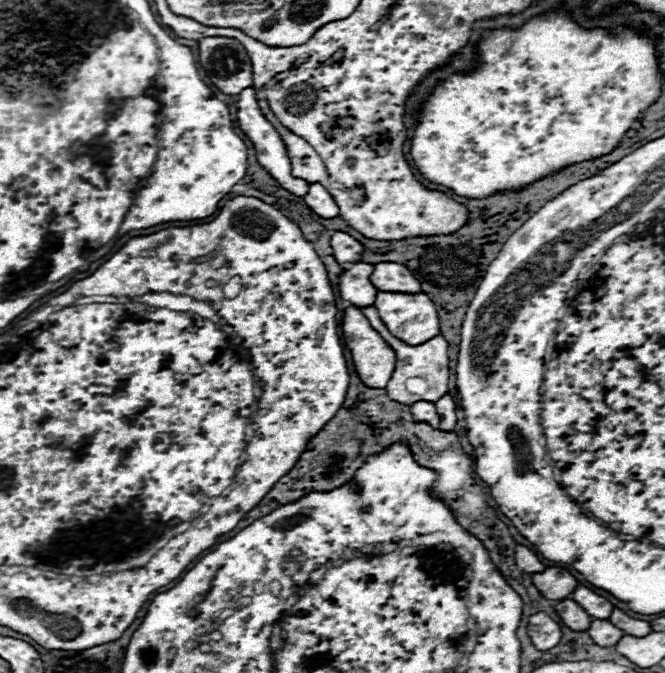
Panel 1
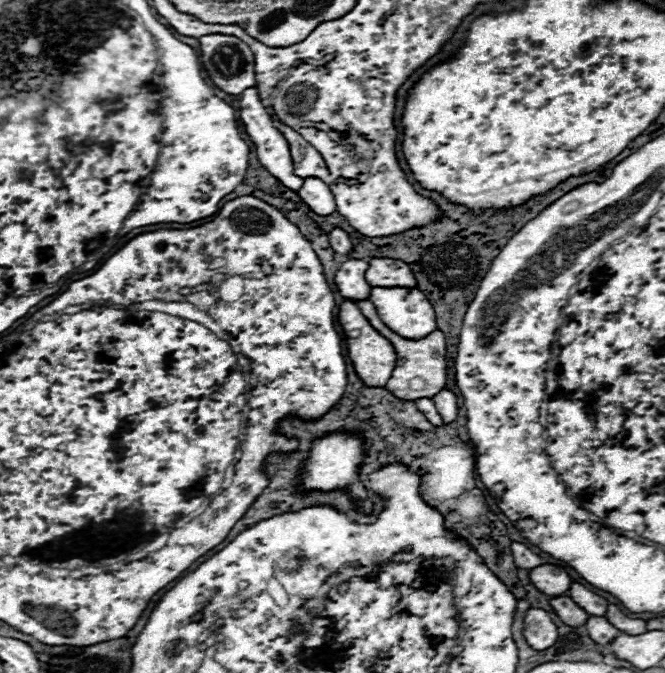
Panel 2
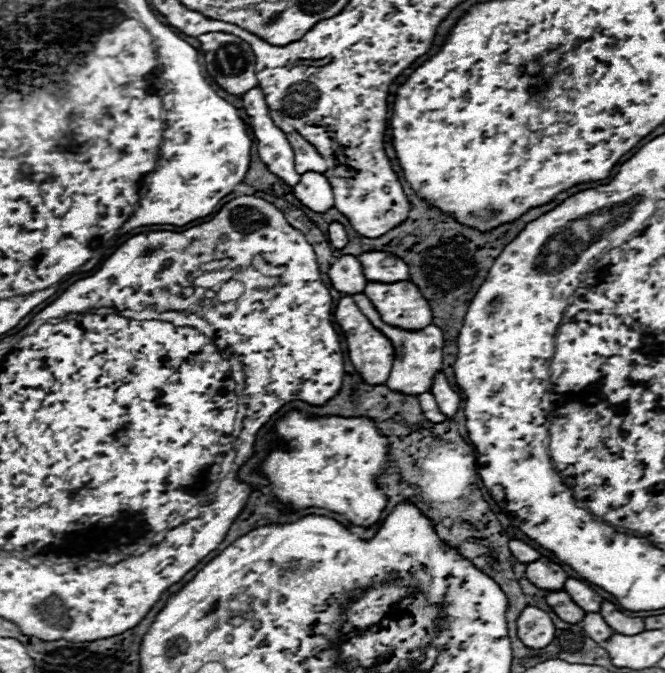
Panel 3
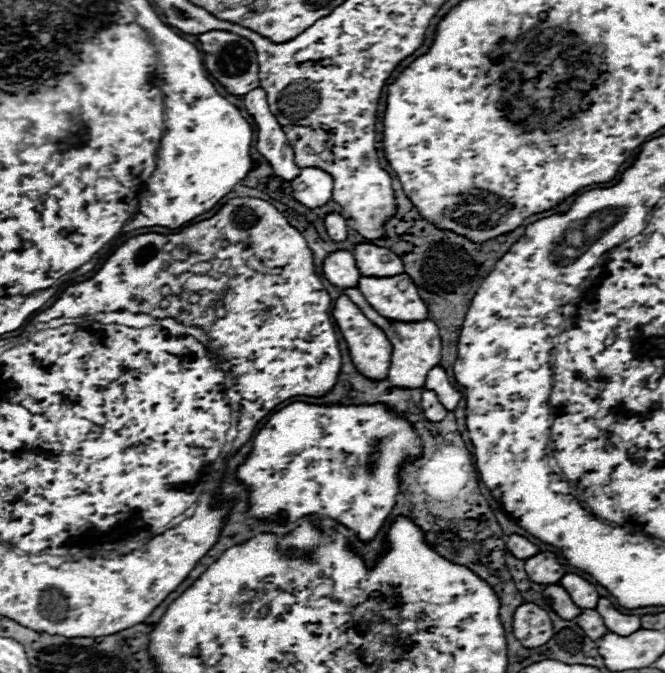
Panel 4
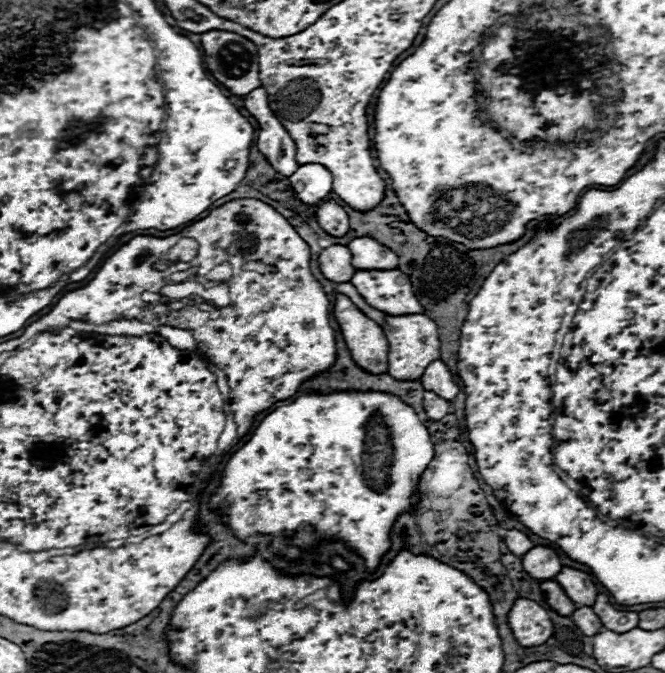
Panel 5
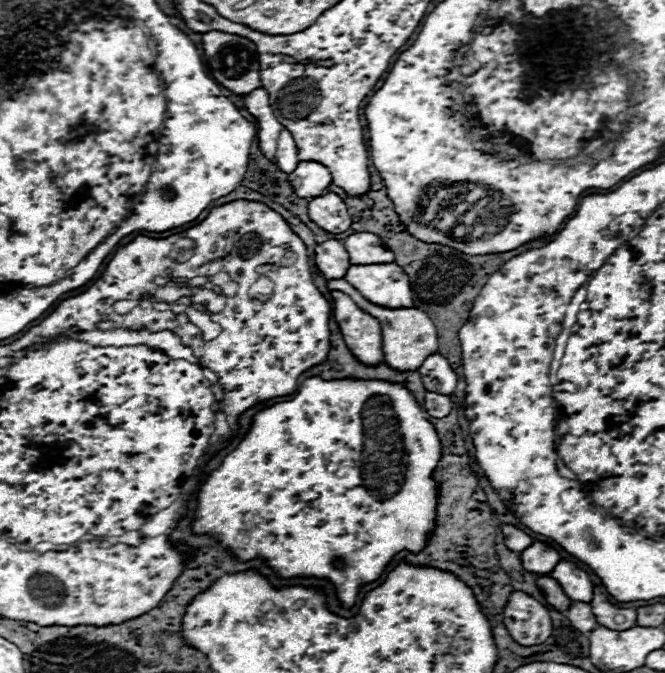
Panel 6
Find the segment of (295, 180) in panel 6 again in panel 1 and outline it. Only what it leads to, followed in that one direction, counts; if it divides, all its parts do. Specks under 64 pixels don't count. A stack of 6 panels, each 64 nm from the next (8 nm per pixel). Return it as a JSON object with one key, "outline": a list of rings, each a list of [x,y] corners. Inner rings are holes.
{"outline":[[[318,182],[308,184],[308,192],[304,196],[304,202],[310,206],[312,212],[316,212],[322,218],[334,218],[334,216],[338,216],[338,206],[336,206],[334,198]]]}

